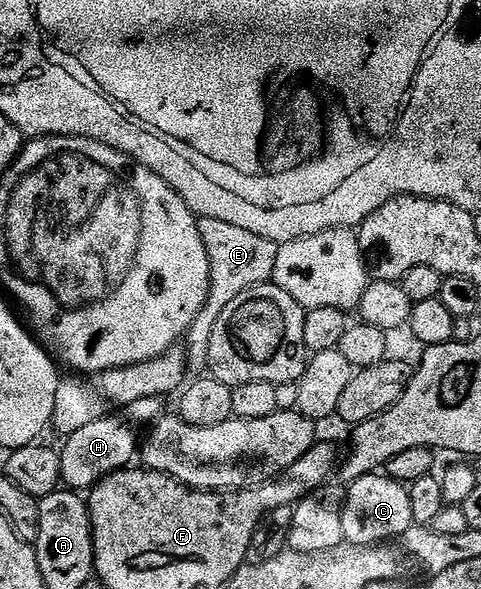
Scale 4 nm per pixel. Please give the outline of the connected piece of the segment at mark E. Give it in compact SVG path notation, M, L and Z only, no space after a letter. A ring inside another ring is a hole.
M199 218L197 223L203 244L206 245L207 256L210 257L211 281L207 301L203 309L196 314L196 319L184 338L187 370L194 375L203 374L207 370L210 336L222 310L246 289L269 282L273 278L279 249L279 244L269 238L260 237L217 218Z

